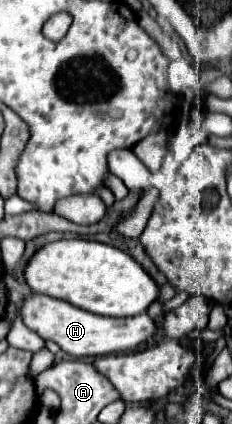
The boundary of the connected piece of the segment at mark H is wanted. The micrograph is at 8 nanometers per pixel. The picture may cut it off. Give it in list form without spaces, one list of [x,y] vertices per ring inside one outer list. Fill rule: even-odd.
[[[30,294],[20,304],[22,322],[36,332],[42,340],[56,342],[72,358],[96,358],[106,354],[122,354],[138,348],[148,342],[158,330],[156,322],[148,314],[138,314],[130,318],[108,318],[96,316],[86,310],[80,310],[64,300],[54,300],[42,294]]]

